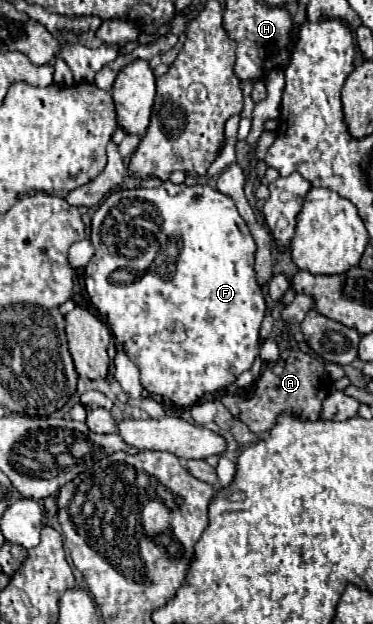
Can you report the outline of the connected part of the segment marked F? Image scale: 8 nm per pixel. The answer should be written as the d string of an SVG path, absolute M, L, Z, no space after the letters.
M160 185L156 189L142 189L142 187L116 189L104 199L104 203L92 215L90 241L96 249L96 253L94 253L92 261L86 265L84 285L90 295L90 301L94 303L94 307L102 315L102 319L110 325L114 339L124 345L128 357L140 369L142 387L154 395L170 399L178 407L190 407L200 401L204 393L218 393L222 389L228 389L240 373L244 373L244 371L248 371L248 367L252 367L252 361L258 355L258 331L260 331L260 323L266 315L266 303L264 303L264 295L256 281L256 271L254 271L256 243L254 243L244 219L240 217L232 197L212 189L210 185L194 185L194 187L182 185L182 193L178 193L178 195L170 195L166 191L166 187L176 187L176 185Z

